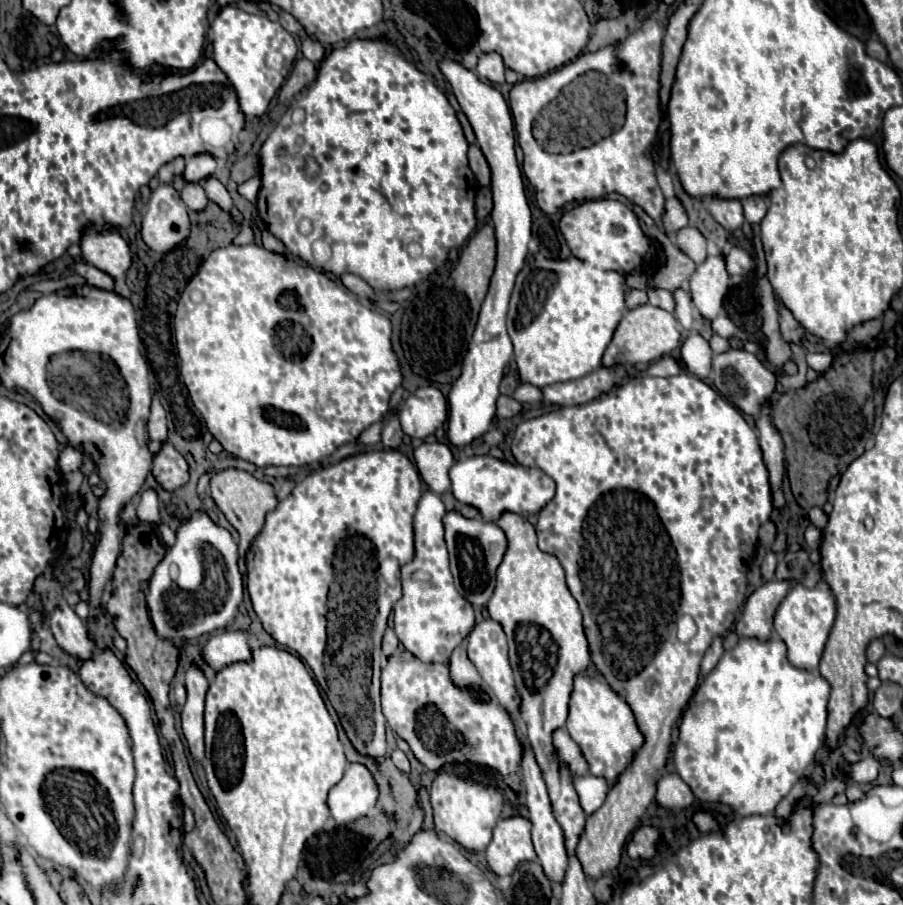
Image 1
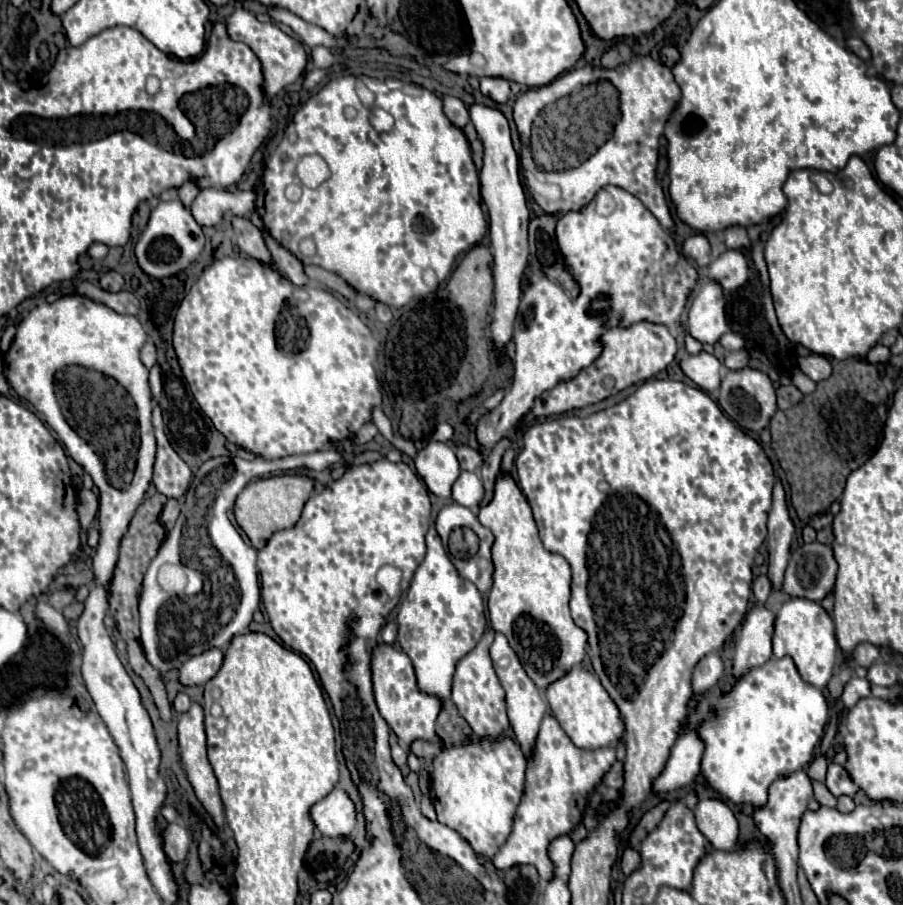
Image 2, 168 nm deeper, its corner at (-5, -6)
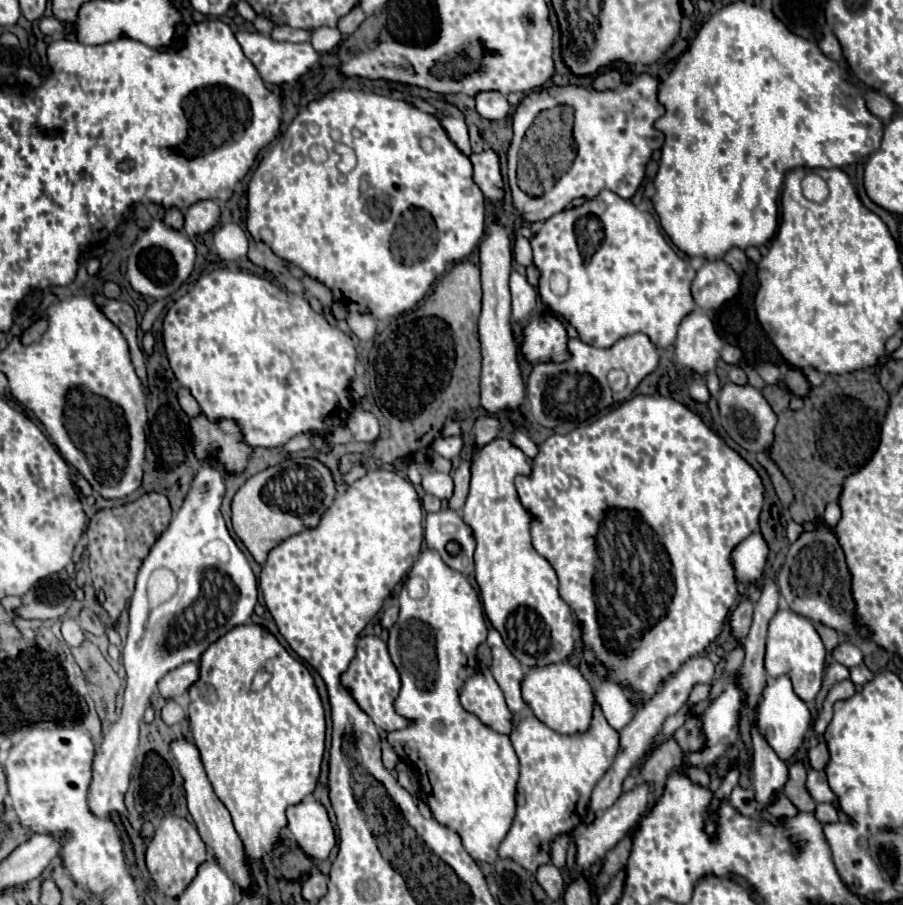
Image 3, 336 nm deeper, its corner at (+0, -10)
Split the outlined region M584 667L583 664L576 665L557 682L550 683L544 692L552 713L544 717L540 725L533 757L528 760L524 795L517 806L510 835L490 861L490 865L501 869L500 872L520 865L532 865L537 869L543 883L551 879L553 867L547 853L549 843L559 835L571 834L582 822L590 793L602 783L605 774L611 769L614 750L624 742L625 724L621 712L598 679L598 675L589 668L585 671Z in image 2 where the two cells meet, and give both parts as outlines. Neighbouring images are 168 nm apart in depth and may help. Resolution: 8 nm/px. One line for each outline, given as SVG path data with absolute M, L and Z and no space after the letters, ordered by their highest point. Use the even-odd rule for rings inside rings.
M583 664L576 665L557 682L550 683L544 696L549 702L551 714L575 746L587 750L616 750L625 738L625 724L621 712L598 679L598 675L589 668L585 671L584 667Z
M553 714L543 718L535 742L533 757L526 770L524 795L515 812L510 835L490 861L500 872L520 865L532 865L543 883L551 879L552 863L548 857L549 843L559 835L571 834L583 819L588 797L602 783L611 769L614 749L580 749L569 740Z

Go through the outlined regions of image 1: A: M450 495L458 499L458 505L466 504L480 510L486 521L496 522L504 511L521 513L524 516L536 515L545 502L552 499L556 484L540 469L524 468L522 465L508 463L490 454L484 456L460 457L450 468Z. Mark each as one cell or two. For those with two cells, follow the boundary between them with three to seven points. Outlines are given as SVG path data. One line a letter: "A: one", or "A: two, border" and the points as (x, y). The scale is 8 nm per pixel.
A: one

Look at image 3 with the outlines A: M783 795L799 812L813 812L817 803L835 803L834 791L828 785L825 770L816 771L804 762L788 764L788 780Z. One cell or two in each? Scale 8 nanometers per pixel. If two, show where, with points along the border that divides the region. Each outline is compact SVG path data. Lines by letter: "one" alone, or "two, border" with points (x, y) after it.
A: two, border (807, 766), (804, 782), (805, 788), (809, 796), (816, 803)

